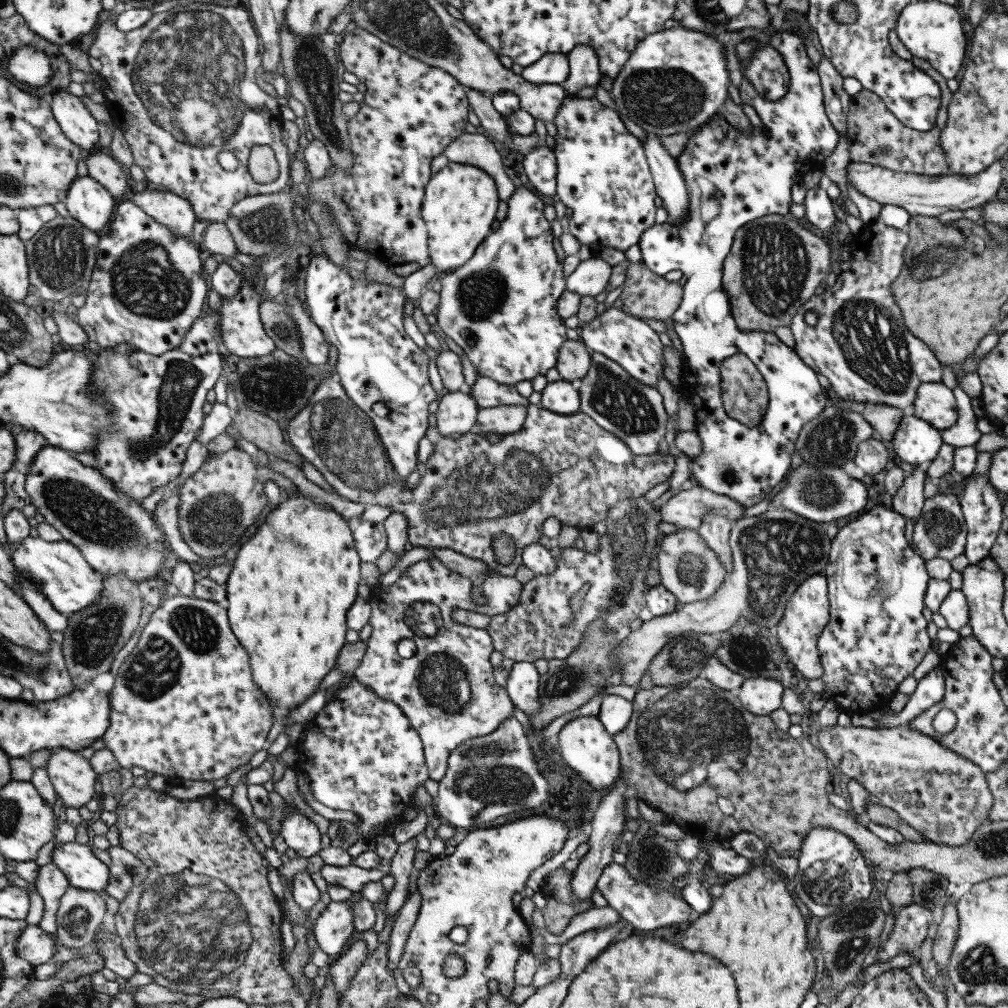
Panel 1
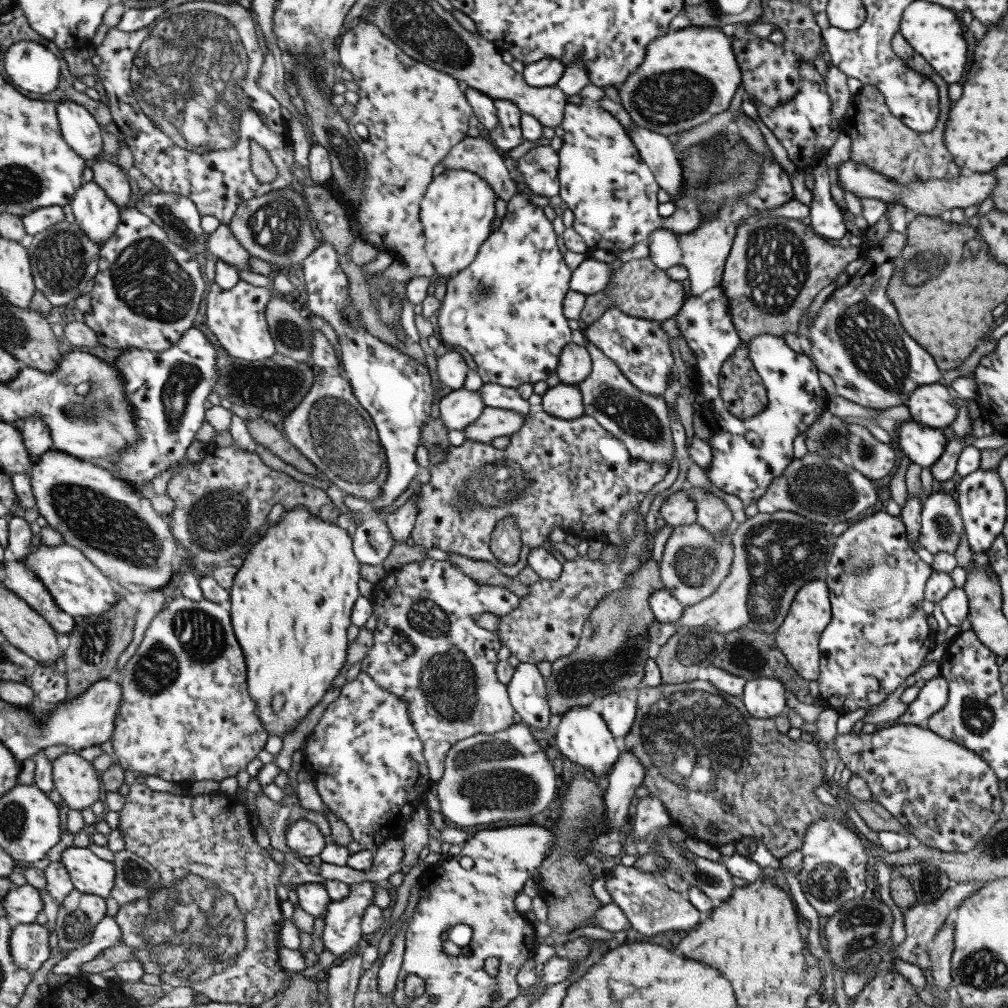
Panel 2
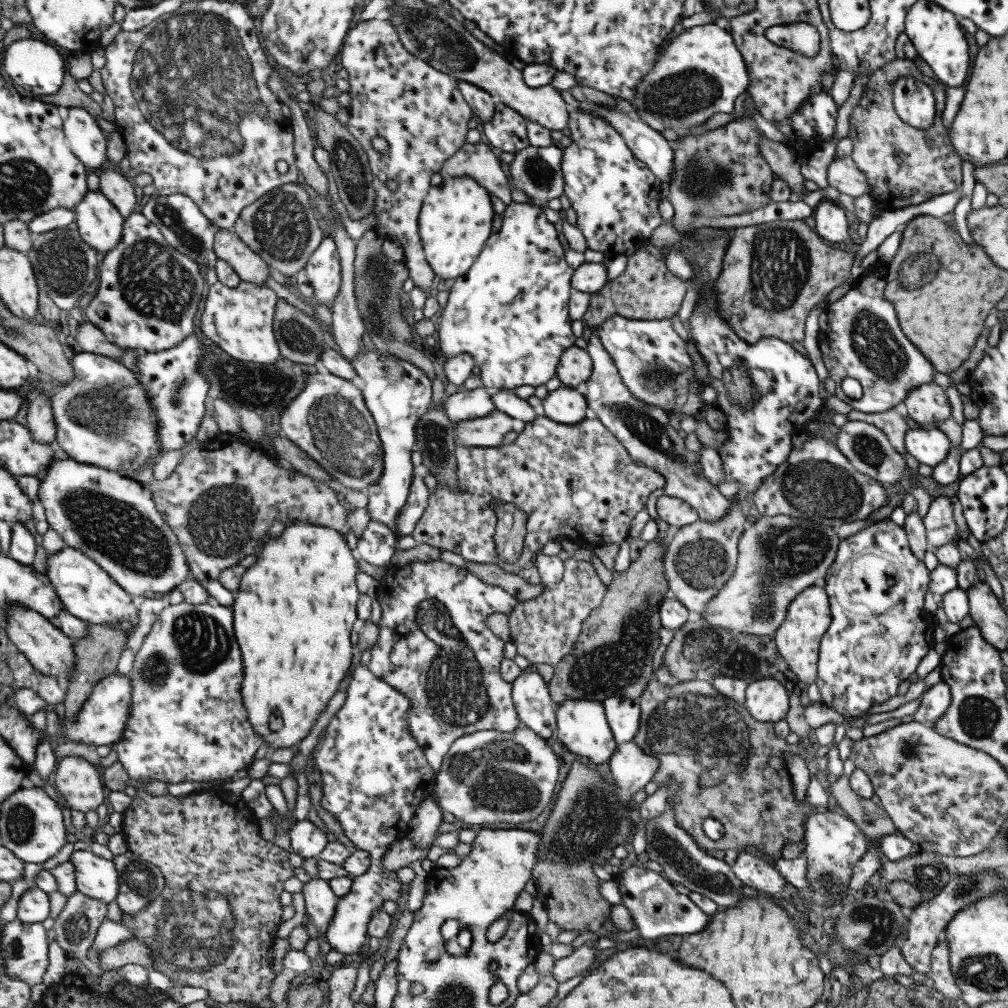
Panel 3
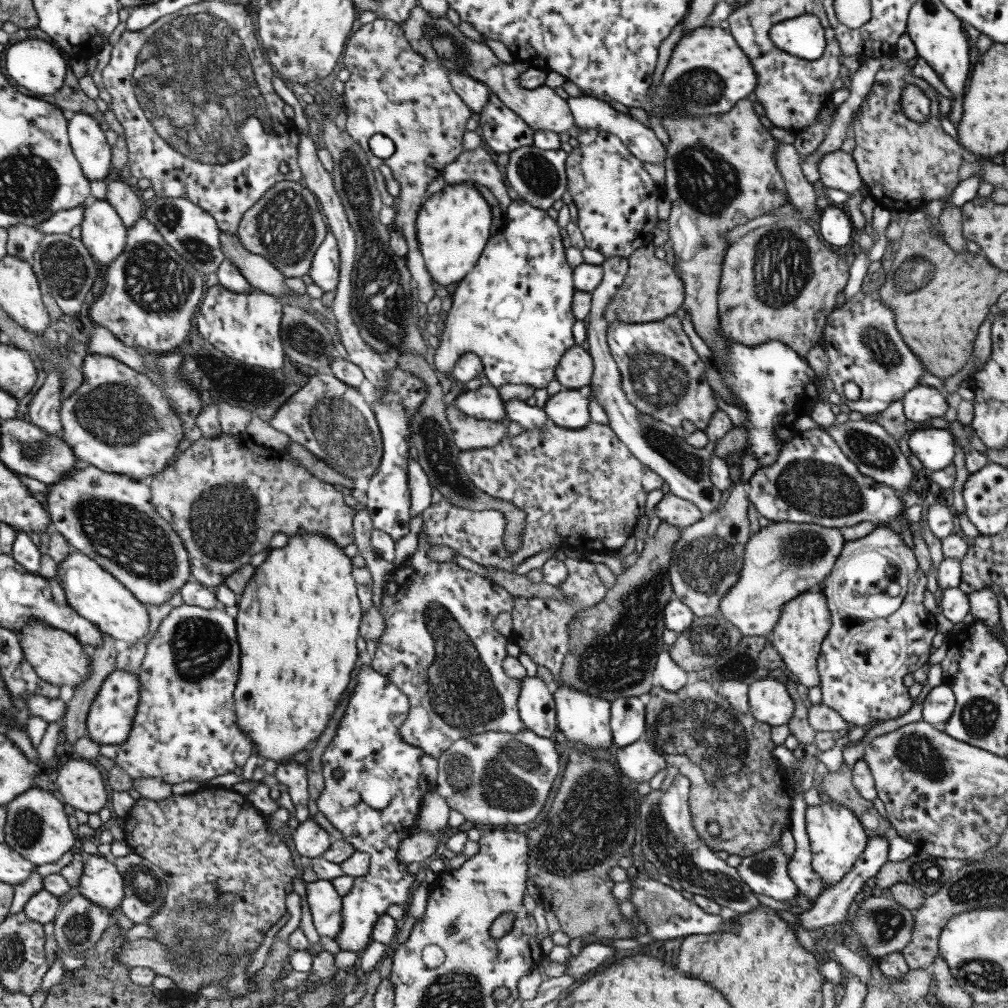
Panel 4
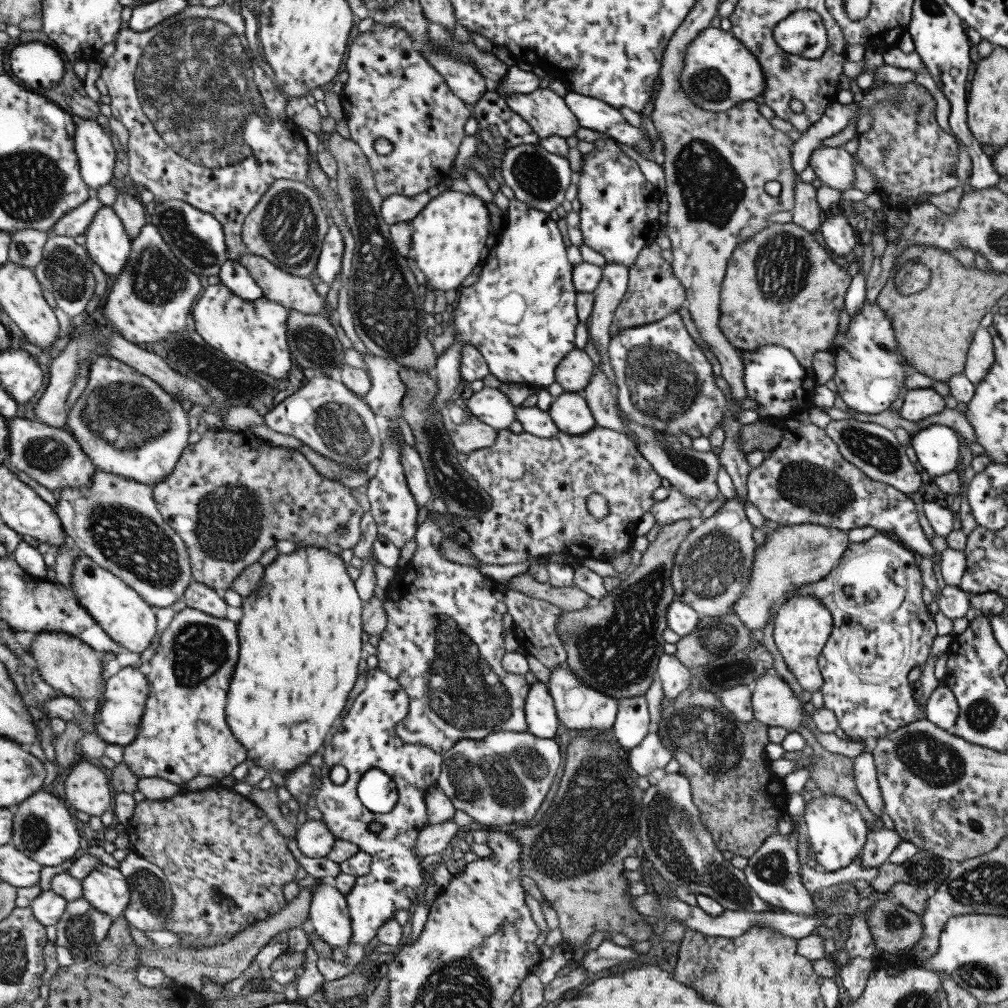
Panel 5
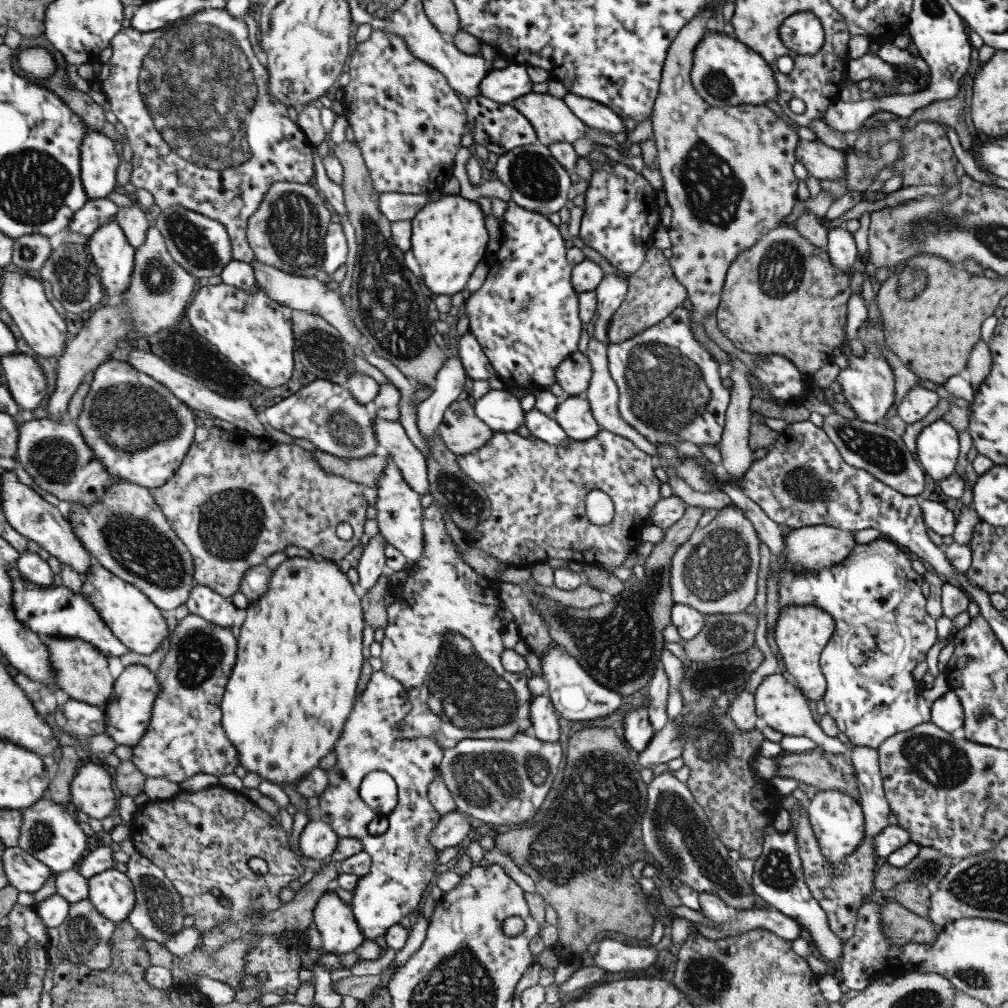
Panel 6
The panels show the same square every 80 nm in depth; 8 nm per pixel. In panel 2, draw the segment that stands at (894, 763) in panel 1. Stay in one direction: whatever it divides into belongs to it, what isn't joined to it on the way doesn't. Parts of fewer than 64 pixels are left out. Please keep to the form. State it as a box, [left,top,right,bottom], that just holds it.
[832,723,1002,853]

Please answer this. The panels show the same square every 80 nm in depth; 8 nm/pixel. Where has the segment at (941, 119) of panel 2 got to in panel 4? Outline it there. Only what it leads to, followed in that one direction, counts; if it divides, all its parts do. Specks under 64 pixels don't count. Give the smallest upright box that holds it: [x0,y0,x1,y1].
[850,57,962,212]

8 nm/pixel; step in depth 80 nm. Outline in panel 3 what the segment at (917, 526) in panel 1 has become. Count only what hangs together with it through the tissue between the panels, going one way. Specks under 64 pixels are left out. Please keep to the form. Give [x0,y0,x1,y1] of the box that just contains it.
[922,496,957,549]

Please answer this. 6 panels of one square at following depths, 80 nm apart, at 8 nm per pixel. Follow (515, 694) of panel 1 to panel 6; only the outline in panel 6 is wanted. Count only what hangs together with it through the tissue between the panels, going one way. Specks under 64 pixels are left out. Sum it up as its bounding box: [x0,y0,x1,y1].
[523,693,559,742]

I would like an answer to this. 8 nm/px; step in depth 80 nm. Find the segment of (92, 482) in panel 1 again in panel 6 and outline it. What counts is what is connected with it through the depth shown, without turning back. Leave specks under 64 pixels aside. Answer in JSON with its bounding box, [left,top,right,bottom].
[65,477,197,612]

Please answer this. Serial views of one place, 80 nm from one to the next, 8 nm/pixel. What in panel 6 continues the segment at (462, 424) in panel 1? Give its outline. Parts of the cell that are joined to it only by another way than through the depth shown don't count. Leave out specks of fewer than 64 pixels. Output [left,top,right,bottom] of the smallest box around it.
[472,388,524,432]

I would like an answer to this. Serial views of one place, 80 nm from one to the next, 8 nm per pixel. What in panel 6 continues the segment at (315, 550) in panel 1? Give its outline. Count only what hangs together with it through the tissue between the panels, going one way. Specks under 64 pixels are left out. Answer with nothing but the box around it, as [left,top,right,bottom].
[222,556,363,784]

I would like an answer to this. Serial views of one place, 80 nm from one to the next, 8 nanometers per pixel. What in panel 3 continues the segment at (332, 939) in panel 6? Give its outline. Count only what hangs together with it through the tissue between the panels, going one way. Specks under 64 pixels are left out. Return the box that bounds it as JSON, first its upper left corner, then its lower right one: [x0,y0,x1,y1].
[298,878,339,934]

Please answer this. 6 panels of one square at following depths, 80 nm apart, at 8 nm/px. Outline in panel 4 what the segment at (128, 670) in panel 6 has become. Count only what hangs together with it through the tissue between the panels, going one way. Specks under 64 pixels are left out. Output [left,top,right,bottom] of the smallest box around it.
[88,670,141,745]

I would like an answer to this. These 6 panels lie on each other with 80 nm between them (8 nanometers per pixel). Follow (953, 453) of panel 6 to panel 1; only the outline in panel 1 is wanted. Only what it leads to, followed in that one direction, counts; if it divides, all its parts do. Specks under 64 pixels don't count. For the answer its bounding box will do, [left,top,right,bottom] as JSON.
[890,415,943,466]

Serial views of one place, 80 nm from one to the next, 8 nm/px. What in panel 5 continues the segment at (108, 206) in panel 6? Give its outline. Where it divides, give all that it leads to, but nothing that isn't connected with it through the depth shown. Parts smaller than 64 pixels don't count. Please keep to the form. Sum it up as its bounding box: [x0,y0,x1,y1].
[52,196,103,236]

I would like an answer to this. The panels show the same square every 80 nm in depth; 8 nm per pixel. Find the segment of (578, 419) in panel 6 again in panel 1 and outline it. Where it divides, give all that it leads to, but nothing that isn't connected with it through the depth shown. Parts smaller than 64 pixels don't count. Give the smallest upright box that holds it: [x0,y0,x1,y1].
[539,379,579,414]

